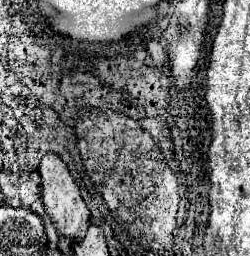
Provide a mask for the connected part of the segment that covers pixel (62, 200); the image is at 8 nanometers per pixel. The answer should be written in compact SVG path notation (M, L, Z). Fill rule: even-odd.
M47 152L41 158L39 172L41 172L41 184L43 184L41 198L45 204L45 212L57 222L57 232L65 238L75 238L75 240L83 238L89 228L89 208L87 208L85 200L81 198L81 190L79 190L75 178L71 176L67 164L61 160L59 154Z

